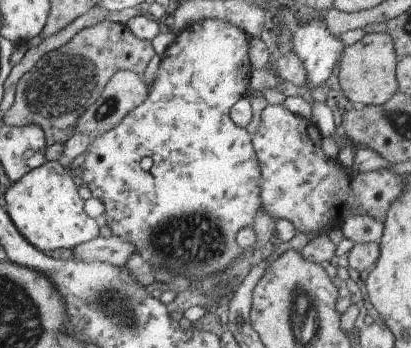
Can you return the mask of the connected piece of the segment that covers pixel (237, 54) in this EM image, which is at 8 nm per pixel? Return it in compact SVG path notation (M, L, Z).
M214 17L205 18L188 25L176 34L173 42L168 45L160 55L161 62L157 70L154 84L147 91L147 97L142 104L134 107L114 128L100 133L96 138L91 138L85 151L83 164L79 167L80 178L86 184L90 194L102 202L104 211L101 221L110 228L112 235L120 240L130 243L135 253L155 270L157 266L166 266L166 270L183 277L185 287L205 285L218 273L232 267L232 262L241 255L242 249L236 242L237 232L244 227L251 226L254 212L259 210L260 171L256 160L255 150L251 143L251 137L245 129L236 126L229 117L232 105L248 90L247 80L250 72L249 56L247 53L248 35L237 26Z

